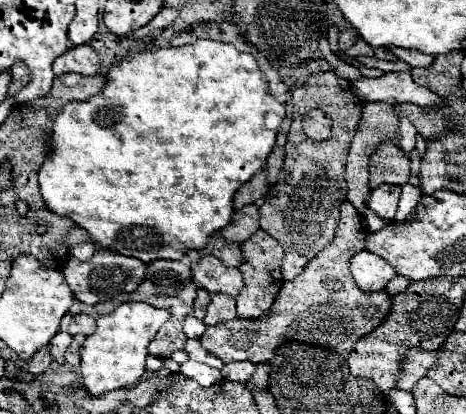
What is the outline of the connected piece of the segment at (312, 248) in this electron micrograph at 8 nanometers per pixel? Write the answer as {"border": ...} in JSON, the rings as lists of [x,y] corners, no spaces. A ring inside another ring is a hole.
{"border":[[[332,71],[324,75],[314,75],[314,79],[314,85],[302,85],[294,89],[294,119],[286,133],[288,141],[284,147],[284,165],[278,173],[276,183],[268,191],[266,201],[260,207],[260,229],[264,229],[284,247],[282,277],[286,281],[298,277],[306,263],[314,259],[334,239],[334,231],[340,219],[340,203],[346,199],[344,165],[362,111],[362,101],[352,93],[352,87],[346,79],[334,75]],[[318,85],[322,85],[322,89],[318,89]],[[300,89],[310,89],[312,93],[300,99]],[[310,109],[330,111],[332,137],[328,141],[310,141],[302,131],[302,117]]]}

